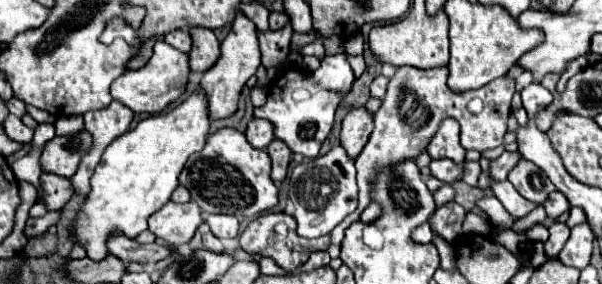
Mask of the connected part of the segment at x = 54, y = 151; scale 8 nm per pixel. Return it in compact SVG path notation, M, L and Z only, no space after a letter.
M82 131L76 137L54 137L46 143L40 167L44 173L54 173L60 177L72 177L78 169L78 163L86 149L92 147L92 137Z

